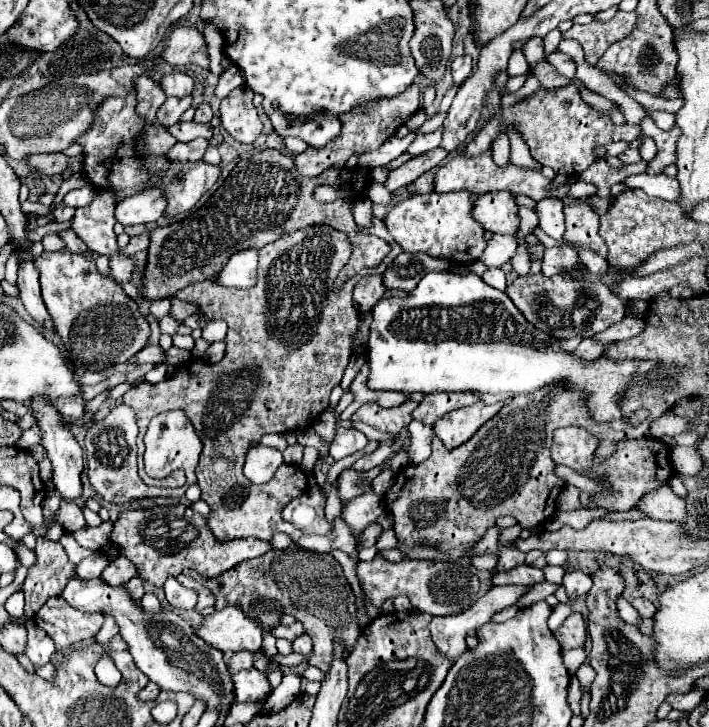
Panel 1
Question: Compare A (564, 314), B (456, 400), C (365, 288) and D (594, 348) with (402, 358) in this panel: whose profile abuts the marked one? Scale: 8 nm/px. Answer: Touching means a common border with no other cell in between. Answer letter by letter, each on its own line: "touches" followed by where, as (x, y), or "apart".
A: touches (529, 320)
B: touches (454, 391)
C: touches (378, 300)
D: touches (584, 358)

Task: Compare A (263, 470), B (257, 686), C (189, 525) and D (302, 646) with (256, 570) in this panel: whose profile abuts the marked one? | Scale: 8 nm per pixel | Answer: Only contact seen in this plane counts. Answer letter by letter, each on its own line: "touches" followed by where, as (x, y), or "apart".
A: apart
B: apart
C: touches (228, 570)
D: touches (311, 641)

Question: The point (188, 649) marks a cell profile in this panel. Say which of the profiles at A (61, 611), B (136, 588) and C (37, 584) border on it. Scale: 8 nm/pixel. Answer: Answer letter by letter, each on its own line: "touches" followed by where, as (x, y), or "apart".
A: touches (78, 608)
B: touches (130, 594)
C: touches (67, 583)

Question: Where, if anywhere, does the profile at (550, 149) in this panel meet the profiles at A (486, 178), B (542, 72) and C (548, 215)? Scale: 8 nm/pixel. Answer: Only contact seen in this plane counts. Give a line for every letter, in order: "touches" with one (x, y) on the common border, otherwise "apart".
A: touches (475, 154)
B: touches (557, 88)
C: apart

